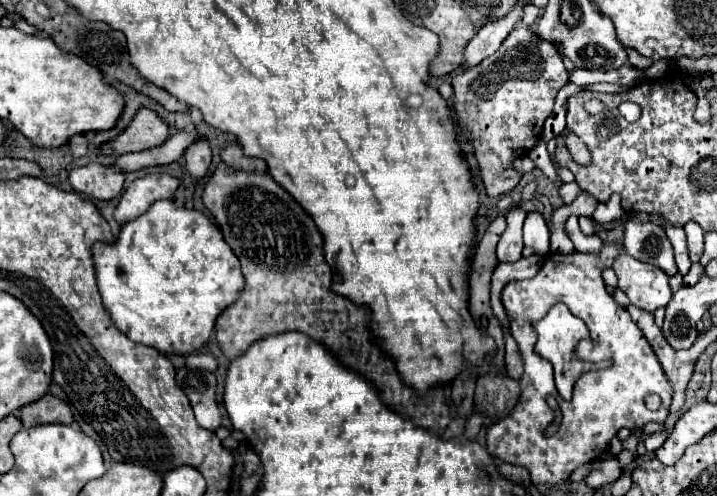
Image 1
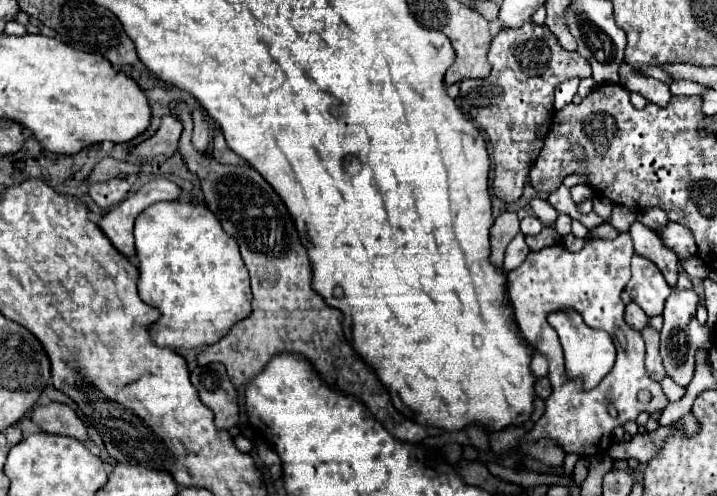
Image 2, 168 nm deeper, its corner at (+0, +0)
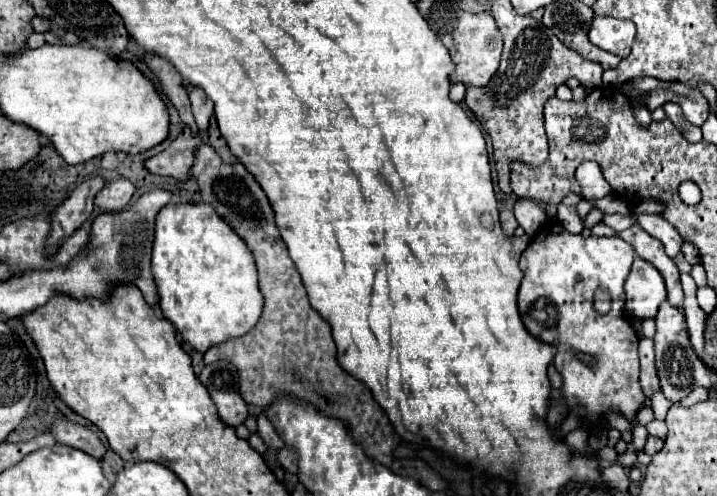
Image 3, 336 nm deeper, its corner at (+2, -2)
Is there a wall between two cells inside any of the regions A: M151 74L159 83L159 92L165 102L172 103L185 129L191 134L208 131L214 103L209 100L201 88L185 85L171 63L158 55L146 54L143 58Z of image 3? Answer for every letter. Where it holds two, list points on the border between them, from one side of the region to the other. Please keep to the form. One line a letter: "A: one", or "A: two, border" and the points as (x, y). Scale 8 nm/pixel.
A: two, border (186, 85), (185, 89), (194, 123), (199, 132)

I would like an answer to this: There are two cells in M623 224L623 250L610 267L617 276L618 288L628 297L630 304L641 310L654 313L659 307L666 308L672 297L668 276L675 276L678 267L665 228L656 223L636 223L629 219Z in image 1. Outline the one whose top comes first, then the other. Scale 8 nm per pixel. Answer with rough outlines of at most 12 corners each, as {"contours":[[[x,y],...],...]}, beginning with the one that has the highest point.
{"contours":[[[623,221],[621,248],[675,276],[678,267],[665,228]],[[623,249],[610,268],[630,304],[651,313],[672,291],[659,267]]]}

